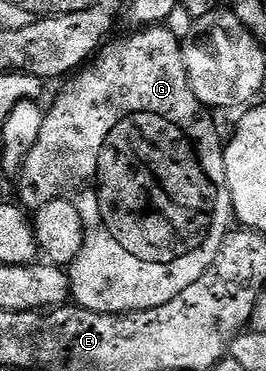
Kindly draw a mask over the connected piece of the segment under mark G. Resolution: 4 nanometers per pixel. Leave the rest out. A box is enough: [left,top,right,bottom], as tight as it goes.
[16,24,232,314]

